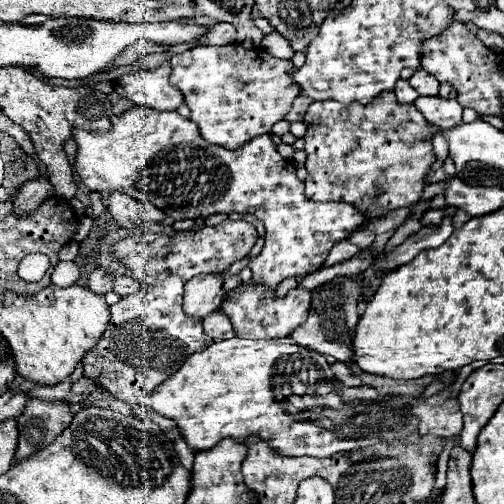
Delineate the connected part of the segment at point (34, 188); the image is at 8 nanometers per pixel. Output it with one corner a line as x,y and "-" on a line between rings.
36,178
36,180
28,180
22,184
16,200
14,200
14,212
16,214
28,214
34,208
38,208
44,198
52,196
52,184
48,182
48,178

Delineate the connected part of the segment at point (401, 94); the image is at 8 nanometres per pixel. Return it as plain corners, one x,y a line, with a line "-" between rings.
402,78
396,82
396,90
394,90
394,92
396,92
396,98
398,98
402,104
404,104
404,102
414,102
414,100
418,98
418,92
416,92
406,80
402,80

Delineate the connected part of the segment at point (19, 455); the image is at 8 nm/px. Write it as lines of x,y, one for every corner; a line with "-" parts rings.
28,400
18,422
20,442
16,450
16,462
30,458
34,452
52,444
72,422
70,406
64,402

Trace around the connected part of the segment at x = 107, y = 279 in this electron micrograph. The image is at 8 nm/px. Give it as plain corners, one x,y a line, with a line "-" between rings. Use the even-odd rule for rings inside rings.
96,268
94,272
88,274
88,290
92,290
94,294
100,294
104,296
106,292
112,290
112,276
106,272
106,270
100,270

